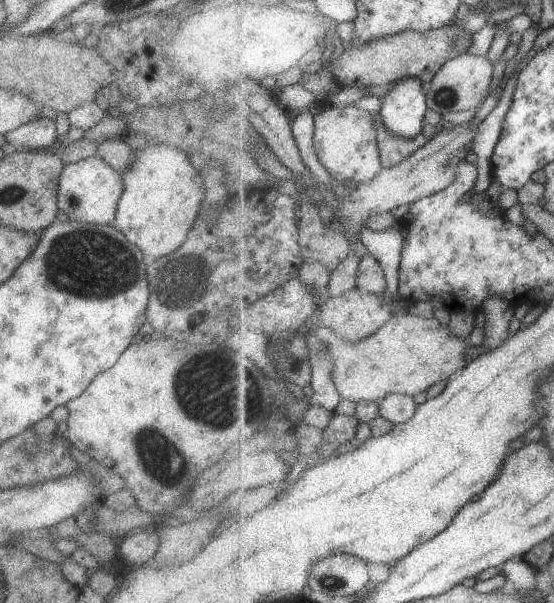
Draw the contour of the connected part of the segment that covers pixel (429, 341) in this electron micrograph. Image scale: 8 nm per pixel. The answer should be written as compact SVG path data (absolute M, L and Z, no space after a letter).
M403 314L392 316L392 318L371 337L363 341L347 341L339 337L333 329L320 325L313 333L325 341L329 347L329 355L335 363L333 379L339 389L339 393L345 400L358 404L360 401L379 402L391 394L403 394L414 397L419 393L426 393L429 388L439 381L450 381L457 373L463 371L470 363L466 363L465 352L470 348L469 339L454 336L451 328L441 323L436 318L423 318L422 316Z

